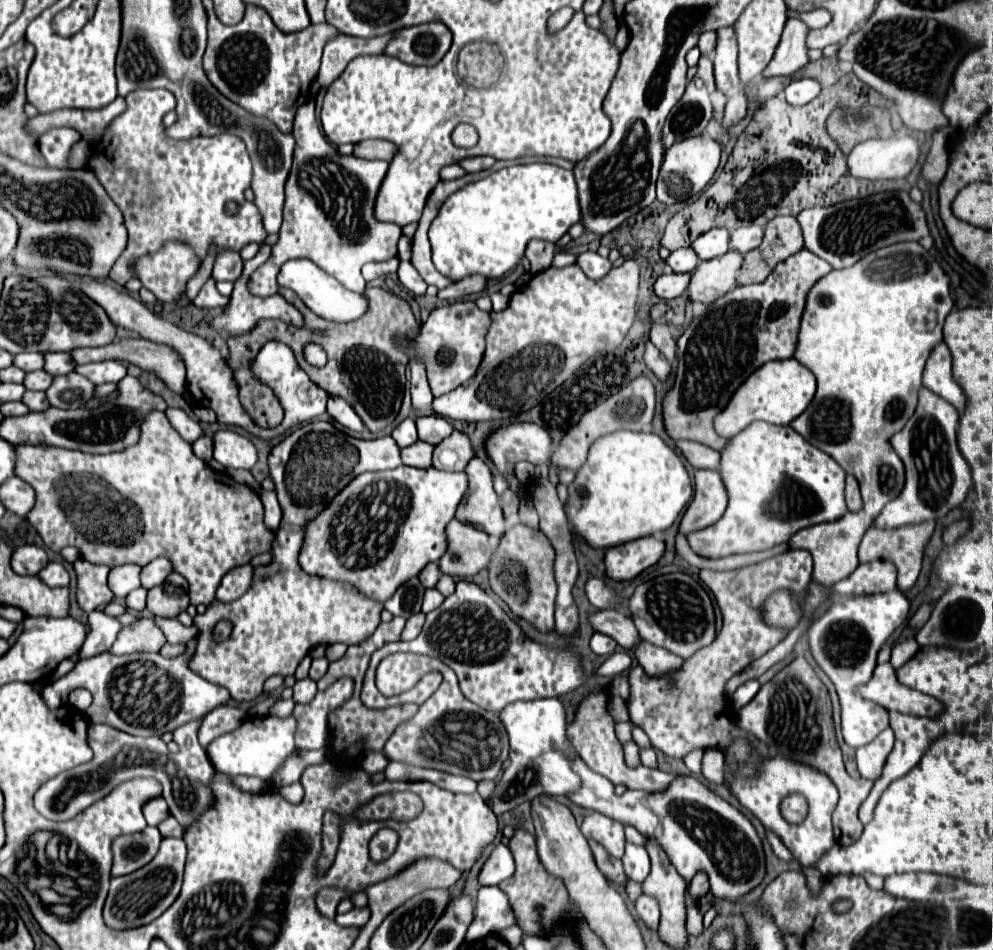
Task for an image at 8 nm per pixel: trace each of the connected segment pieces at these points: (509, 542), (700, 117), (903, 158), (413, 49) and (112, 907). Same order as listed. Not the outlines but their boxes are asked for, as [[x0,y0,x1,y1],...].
[[488,524,554,632],[664,54,714,148],[846,134,920,180],[386,22,452,66],[104,838,186,930]]

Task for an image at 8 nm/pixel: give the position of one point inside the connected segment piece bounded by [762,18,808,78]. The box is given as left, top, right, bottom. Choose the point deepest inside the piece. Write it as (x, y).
(791, 55)

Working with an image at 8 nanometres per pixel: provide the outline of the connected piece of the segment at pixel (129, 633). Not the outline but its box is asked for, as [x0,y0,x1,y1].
[110,618,166,654]

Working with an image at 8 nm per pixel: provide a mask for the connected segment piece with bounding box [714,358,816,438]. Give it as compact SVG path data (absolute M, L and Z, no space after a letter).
M788 358L788 360L766 362L742 382L742 388L734 392L730 404L714 418L714 430L722 438L732 438L754 420L766 420L770 424L786 426L794 420L794 416L806 410L806 406L814 398L814 392L816 392L816 378L798 360Z

